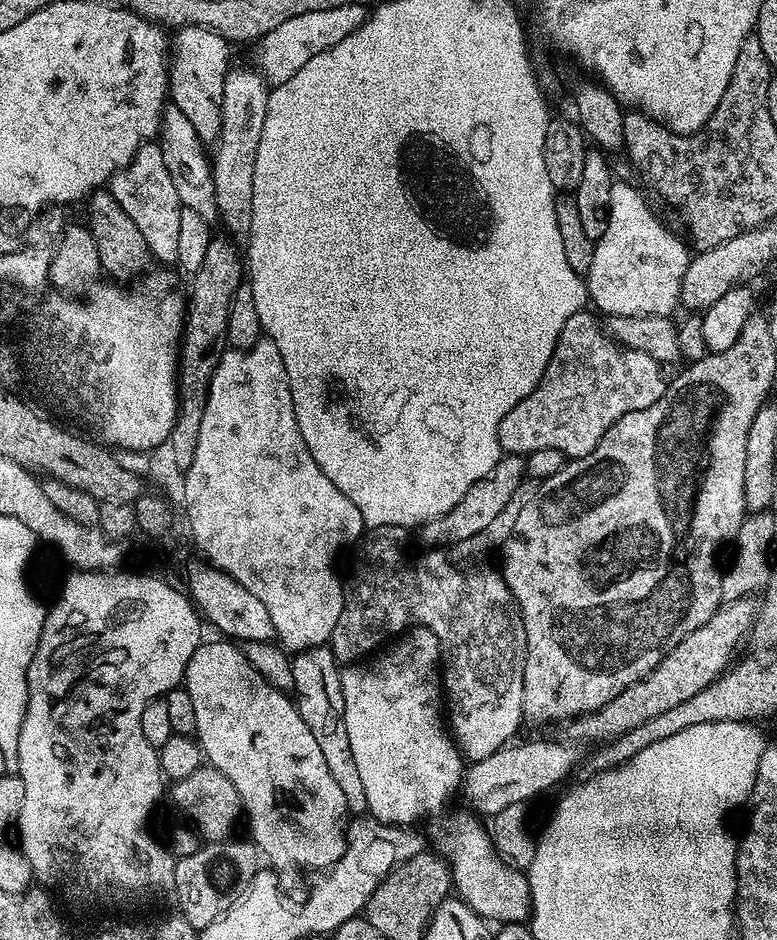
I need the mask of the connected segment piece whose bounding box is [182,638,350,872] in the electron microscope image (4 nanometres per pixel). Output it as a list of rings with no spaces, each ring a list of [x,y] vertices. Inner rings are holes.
[[[215,638],[209,642],[202,642],[198,646],[198,650],[194,650],[194,658],[190,658],[190,662],[184,671],[184,679],[182,687],[190,694],[190,699],[194,704],[194,713],[197,719],[195,739],[198,741],[203,759],[207,761],[211,767],[217,768],[222,774],[226,774],[226,778],[230,778],[230,782],[234,786],[234,790],[238,790],[238,798],[243,815],[248,816],[248,828],[252,831],[250,835],[251,843],[255,844],[259,855],[269,860],[271,867],[276,870],[285,868],[288,872],[296,872],[299,868],[321,868],[327,870],[333,864],[338,862],[338,858],[342,858],[342,854],[348,845],[348,837],[346,835],[350,823],[350,813],[346,806],[346,798],[342,795],[342,789],[338,786],[338,782],[334,782],[334,774],[330,774],[330,769],[326,766],[326,758],[322,758],[322,749],[318,747],[318,741],[315,740],[314,734],[310,734],[310,726],[306,726],[306,722],[302,722],[300,711],[296,709],[295,703],[291,699],[288,700],[267,680],[264,672],[254,670],[254,666],[250,666],[250,662],[244,657],[243,651],[235,643],[229,642],[224,638]]]

